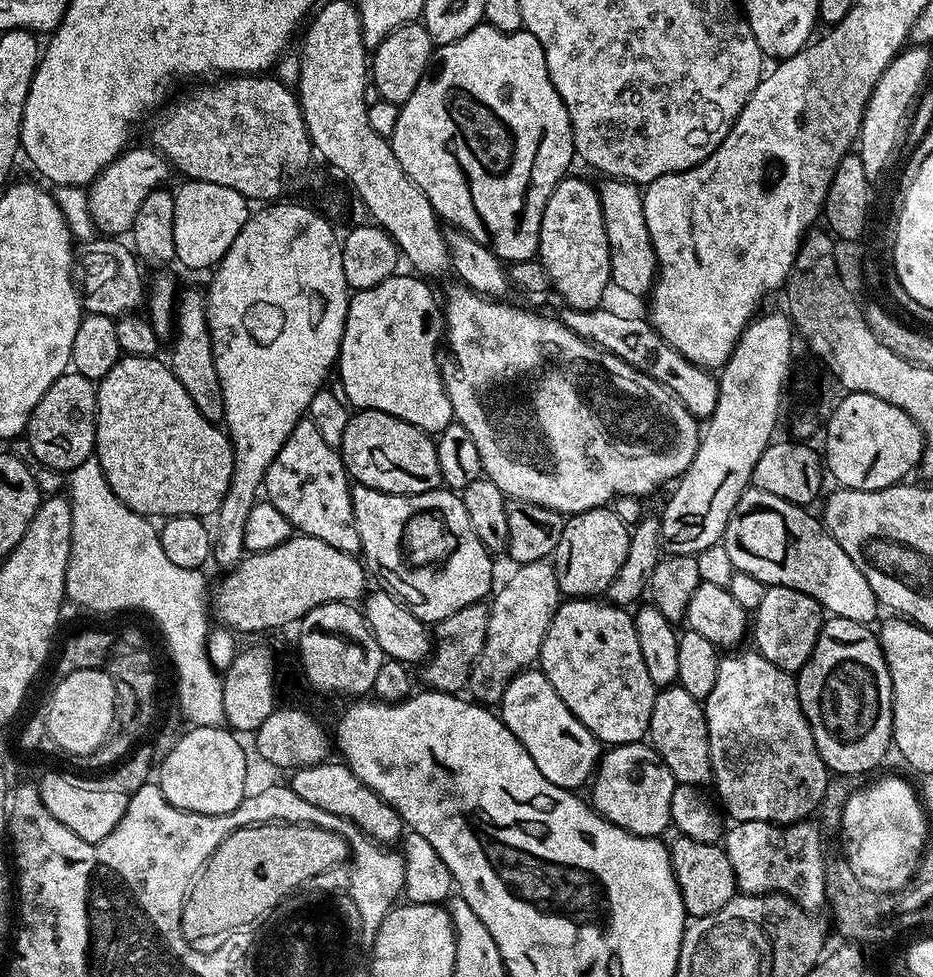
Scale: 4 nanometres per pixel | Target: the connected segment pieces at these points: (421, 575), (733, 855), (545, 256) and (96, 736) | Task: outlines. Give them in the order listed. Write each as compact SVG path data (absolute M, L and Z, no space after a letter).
M356 484L352 488L352 505L363 559L376 567L377 574L384 579L383 587L425 624L432 626L448 620L466 606L481 603L493 591L493 553L474 534L470 514L466 514L463 499L455 491L438 487L432 492L399 496Z
M808 818L798 820L794 824L771 824L770 822L758 822L757 820L737 820L737 821L735 821L735 823L733 823L731 825L731 827L729 827L727 829L727 831L725 831L725 833L724 833L723 837L722 837L722 847L723 847L723 850L726 853L726 855L730 858L730 866L734 866L734 878L736 879L736 887L737 887L737 889L739 889L739 891L741 893L743 893L743 895L746 895L746 896L767 896L769 894L779 894L779 895L782 895L782 896L789 896L790 899L792 901L794 901L795 904L798 907L805 908L807 912L810 912L810 913L813 913L813 914L819 913L819 911L818 911L819 908L822 907L823 904L824 904L824 907L825 907L825 904L826 904L826 896L825 896L825 900L824 900L824 844L823 844L822 841L820 841L821 829L819 827L817 827L817 825L815 823L813 823L814 825L812 825L811 824L812 822L813 821L811 819L808 819Z
M569 174L558 182L558 186L550 194L546 202L546 210L542 210L542 226L540 227L540 247L538 249L540 265L546 270L548 283L565 301L567 307L578 310L590 310L601 307L604 291L610 288L612 271L610 270L610 250L606 238L604 215L600 205L600 193L595 183L579 180L575 174Z
M103 667L94 669L80 669L77 672L63 677L60 685L52 692L48 702L48 716L46 716L47 734L53 740L55 747L61 752L69 752L72 758L90 755L98 750L108 740L112 726L116 719L116 681Z

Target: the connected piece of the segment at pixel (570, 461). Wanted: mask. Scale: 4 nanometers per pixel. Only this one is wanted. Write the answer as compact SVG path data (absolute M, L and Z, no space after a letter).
M453 283L448 297L442 300L442 320L446 325L446 344L452 355L452 365L443 369L444 388L448 392L452 414L455 423L466 426L474 444L478 446L478 456L482 458L484 476L498 490L502 490L505 497L522 502L534 502L543 508L549 508L561 514L585 512L591 508L603 508L611 505L615 496L648 496L656 492L667 480L670 482L679 478L694 461L695 452L699 448L702 424L697 417L692 416L690 410L666 386L654 382L646 374L639 372L634 366L622 362L614 354L602 350L597 344L584 340L574 334L564 325L563 319L551 320L548 316L539 316L536 312L527 312L524 308L515 308L512 304L503 304L500 298L489 298L480 295L465 284Z

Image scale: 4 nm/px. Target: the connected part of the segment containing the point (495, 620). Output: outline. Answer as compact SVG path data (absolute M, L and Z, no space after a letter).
M548 560L521 564L515 570L517 572L501 588L499 585L491 597L486 642L468 677L471 695L485 706L499 705L510 681L539 661L546 630L562 603L556 569Z

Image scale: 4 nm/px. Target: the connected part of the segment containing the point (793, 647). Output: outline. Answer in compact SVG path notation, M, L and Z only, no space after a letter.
M779 586L765 587L762 606L754 613L755 651L762 653L774 666L789 674L799 673L800 667L810 658L814 642L826 619L826 613L820 603L810 594L802 594L793 588Z

